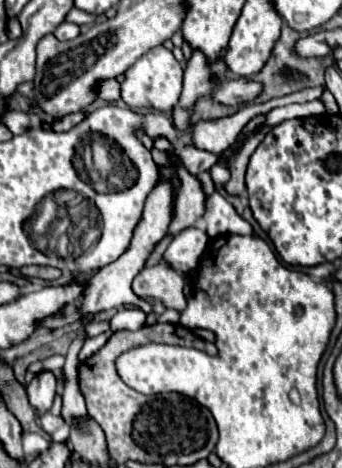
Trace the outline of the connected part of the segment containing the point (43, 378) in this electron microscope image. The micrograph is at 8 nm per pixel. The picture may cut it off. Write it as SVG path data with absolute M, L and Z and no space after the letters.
M41 372L35 380L31 380L27 384L27 398L29 398L29 404L37 410L37 414L45 414L51 404L53 404L53 398L55 398L55 376L51 372Z

